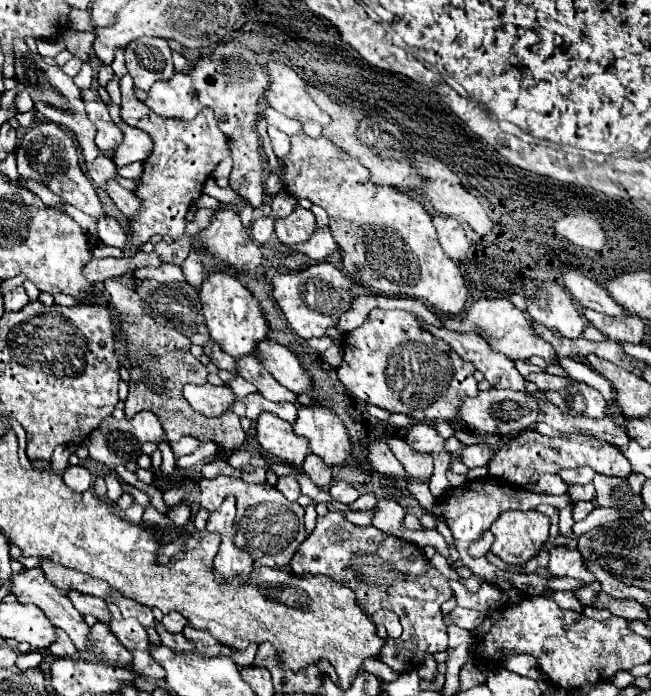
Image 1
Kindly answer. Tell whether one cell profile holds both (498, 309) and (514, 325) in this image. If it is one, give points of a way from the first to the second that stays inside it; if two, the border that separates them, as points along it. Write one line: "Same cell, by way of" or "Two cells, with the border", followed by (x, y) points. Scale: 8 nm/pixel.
Same cell, by way of (507, 316)

